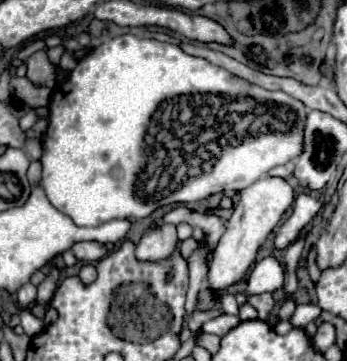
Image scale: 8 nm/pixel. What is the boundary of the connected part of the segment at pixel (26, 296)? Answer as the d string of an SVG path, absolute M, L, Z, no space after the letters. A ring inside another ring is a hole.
M32 283L22 285L20 291L18 291L18 305L20 305L22 309L26 309L26 307L30 307L30 305L34 305L34 303L36 303L36 287L34 287Z

